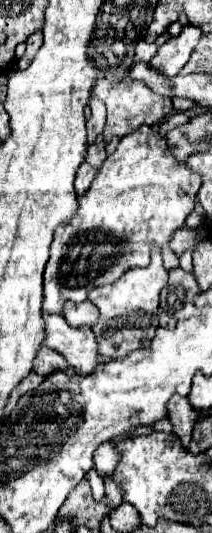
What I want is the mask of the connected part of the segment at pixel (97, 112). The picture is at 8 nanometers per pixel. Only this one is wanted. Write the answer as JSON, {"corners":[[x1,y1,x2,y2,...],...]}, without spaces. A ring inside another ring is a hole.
{"corners":[[90,100,90,110,92,116,86,124,86,130,88,130,88,142,94,142,102,134,106,124,106,106,102,100]]}

